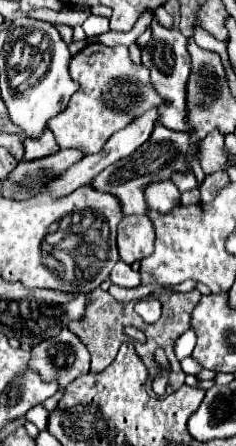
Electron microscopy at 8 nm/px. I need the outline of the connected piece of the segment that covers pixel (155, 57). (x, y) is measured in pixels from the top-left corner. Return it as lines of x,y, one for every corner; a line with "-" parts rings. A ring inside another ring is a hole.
157,19
151,21
151,31
153,37
151,41
141,49
141,63
151,71
151,85
155,91
159,91
163,103
159,105
159,119
161,125
173,131
187,131
187,109
185,109
185,85
189,77
189,67
191,67
191,57
187,53
187,39
179,31
165,29
157,23

